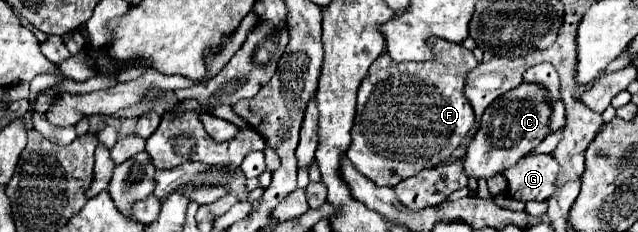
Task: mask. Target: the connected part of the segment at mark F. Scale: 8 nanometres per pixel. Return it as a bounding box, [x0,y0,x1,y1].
[348,38,478,186]

